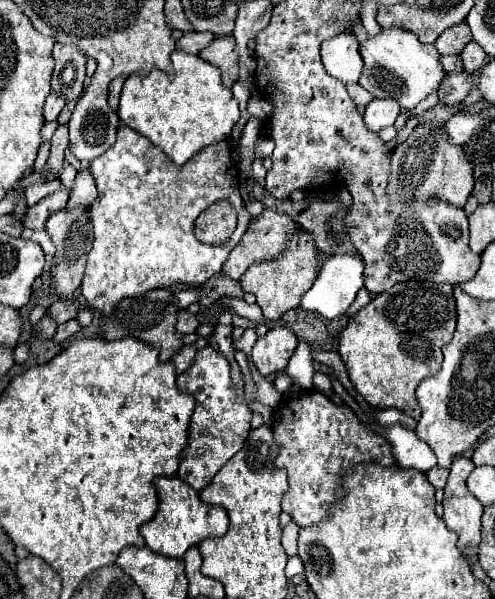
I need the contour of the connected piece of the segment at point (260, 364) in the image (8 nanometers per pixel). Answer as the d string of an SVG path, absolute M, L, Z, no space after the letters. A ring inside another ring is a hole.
M273 327L267 331L265 337L257 339L251 359L261 375L281 373L287 367L287 361L295 353L299 339L295 337L293 329L289 327Z

